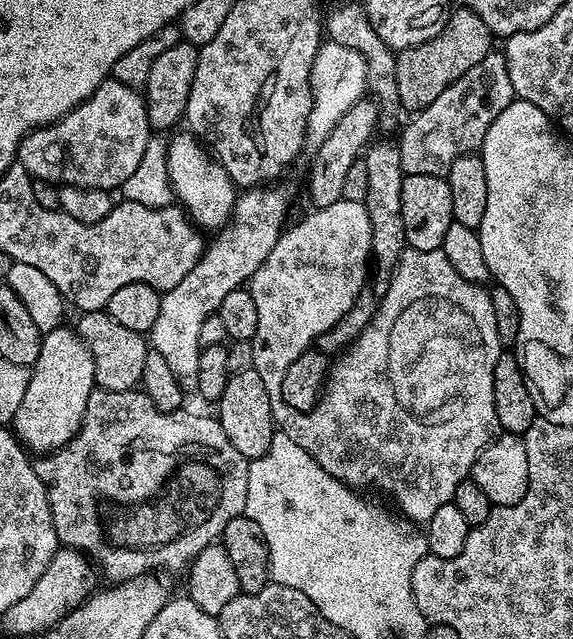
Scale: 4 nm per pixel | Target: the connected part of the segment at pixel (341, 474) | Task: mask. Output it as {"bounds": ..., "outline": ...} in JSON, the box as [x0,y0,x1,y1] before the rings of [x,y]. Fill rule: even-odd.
{"bounds":[249,200,501,524],"outline":[[[337,200],[337,204],[329,204],[329,208],[320,210],[312,209],[311,214],[307,214],[296,226],[288,225],[283,231],[283,235],[273,244],[273,252],[265,256],[265,264],[257,268],[257,272],[251,277],[249,289],[253,296],[253,304],[257,304],[257,332],[251,337],[251,347],[253,348],[253,360],[251,369],[261,376],[261,381],[265,384],[265,392],[269,392],[270,408],[273,409],[273,416],[276,427],[289,440],[301,446],[317,464],[321,464],[324,470],[339,482],[345,483],[354,490],[361,488],[377,488],[385,495],[389,496],[397,509],[401,510],[406,519],[417,524],[425,524],[432,518],[433,513],[445,503],[452,501],[457,486],[469,478],[473,464],[477,456],[491,442],[494,442],[499,430],[497,412],[493,404],[493,368],[497,364],[501,353],[501,343],[497,336],[497,320],[493,320],[493,304],[491,295],[482,285],[465,280],[449,264],[449,260],[444,256],[442,249],[421,252],[410,248],[404,250],[400,262],[395,265],[395,272],[391,275],[391,283],[387,285],[385,291],[378,299],[379,307],[375,310],[375,315],[367,322],[367,327],[355,338],[355,343],[340,356],[334,359],[330,367],[325,383],[325,389],[313,410],[301,410],[289,407],[282,395],[281,380],[285,380],[285,372],[289,369],[289,364],[297,360],[305,351],[312,349],[316,345],[322,334],[327,334],[351,309],[355,306],[355,301],[359,298],[363,286],[369,282],[369,267],[372,265],[371,257],[371,221],[366,205],[353,200]]]}

